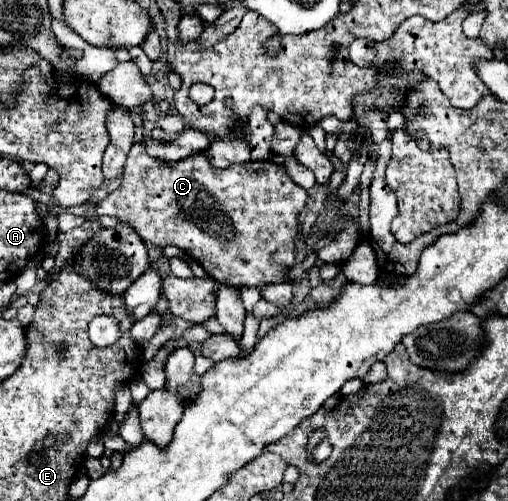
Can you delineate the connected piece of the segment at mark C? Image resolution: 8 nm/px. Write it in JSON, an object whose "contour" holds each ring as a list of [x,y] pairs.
{"contour":[[[139,142],[127,156],[121,186],[103,202],[99,202],[93,208],[93,214],[107,214],[125,220],[145,242],[151,242],[157,248],[173,244],[197,260],[203,270],[219,284],[243,288],[291,282],[287,280],[287,270],[295,264],[295,236],[299,232],[297,216],[305,208],[305,202],[307,192],[301,186],[293,184],[293,180],[287,176],[285,166],[279,166],[275,162],[247,162],[217,170],[201,152],[195,152],[189,158],[169,164],[147,156],[145,144]]]}

